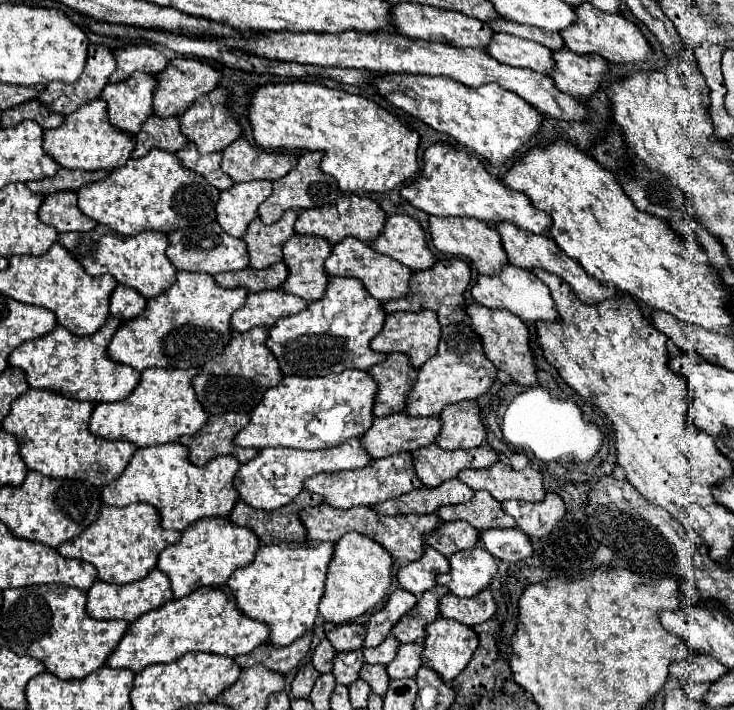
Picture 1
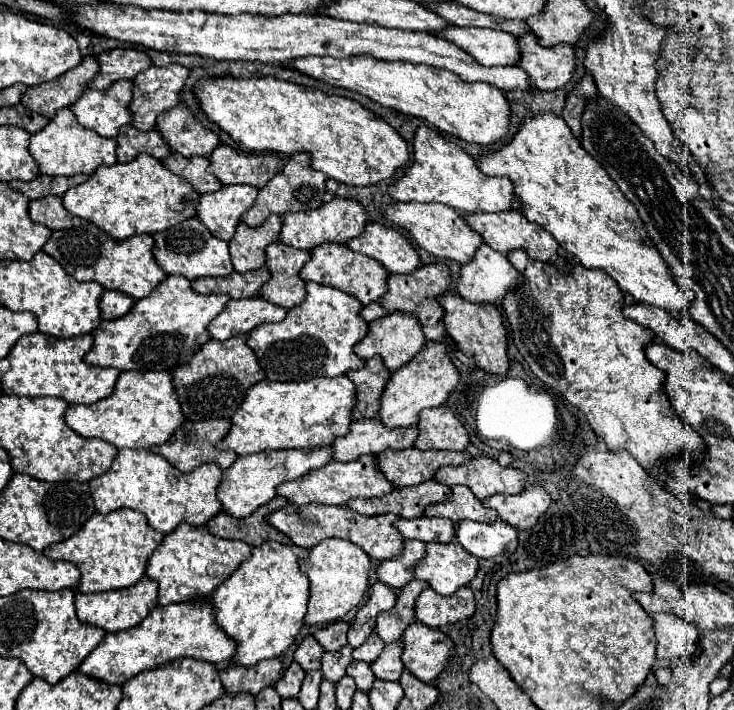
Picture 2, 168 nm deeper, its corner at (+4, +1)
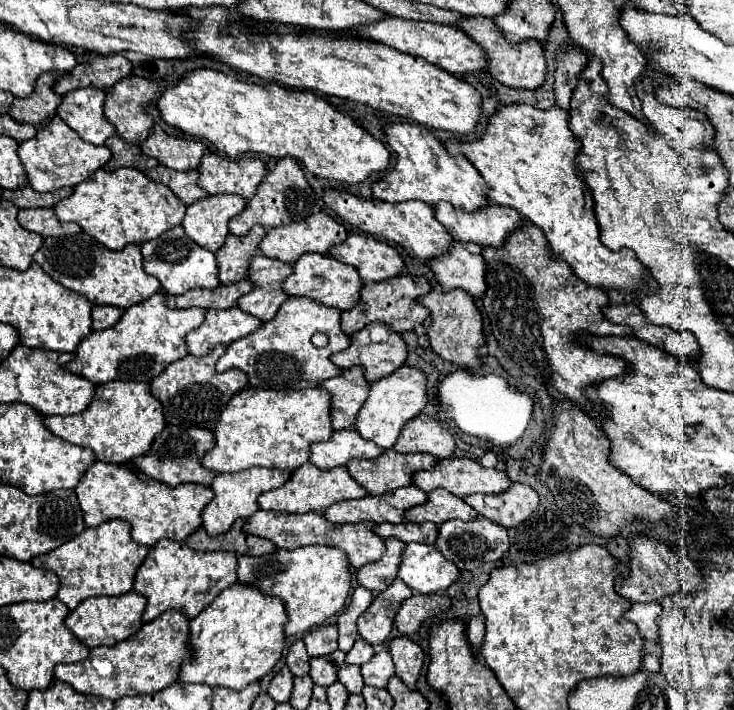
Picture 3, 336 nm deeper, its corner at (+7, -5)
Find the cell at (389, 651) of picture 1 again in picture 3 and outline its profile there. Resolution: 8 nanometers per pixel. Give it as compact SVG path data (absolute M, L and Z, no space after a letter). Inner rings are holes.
M360 638L360 640L356 640L354 648L346 654L346 662L348 662L348 664L362 666L362 664L366 664L374 654L376 654L376 648L374 648L372 644L368 644L368 642L364 642L364 640Z

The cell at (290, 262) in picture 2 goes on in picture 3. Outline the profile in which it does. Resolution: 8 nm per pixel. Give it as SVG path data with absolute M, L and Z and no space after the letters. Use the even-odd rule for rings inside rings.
M256 254L250 260L248 278L254 282L254 290L240 298L238 308L254 314L262 322L268 322L276 316L278 308L288 300L284 294L284 280L292 274L292 264L278 262L264 254Z

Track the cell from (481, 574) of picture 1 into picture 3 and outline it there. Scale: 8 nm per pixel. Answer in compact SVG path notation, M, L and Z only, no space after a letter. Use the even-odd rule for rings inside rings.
M410 542L404 548L398 578L402 578L414 592L434 594L460 580L460 570L454 562L448 562L436 546Z

